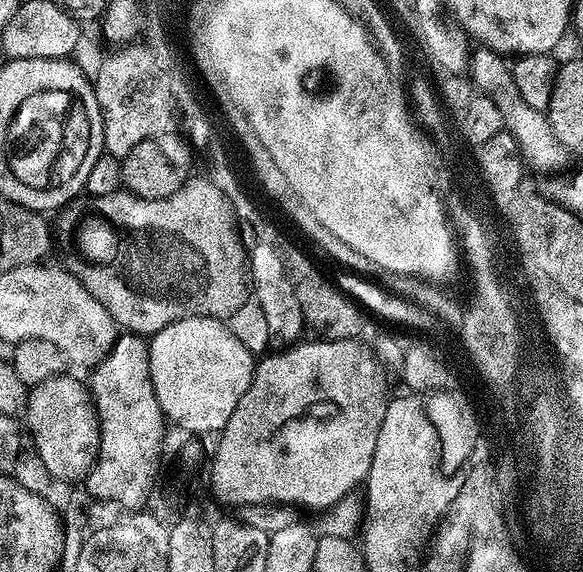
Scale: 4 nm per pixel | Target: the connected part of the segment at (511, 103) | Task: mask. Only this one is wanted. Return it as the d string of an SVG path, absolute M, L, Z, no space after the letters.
M487 47L473 48L468 58L468 73L471 76L475 88L483 96L492 97L498 107L502 107L504 124L507 132L516 136L525 158L540 157L548 153L552 148L557 148L556 136L552 134L552 128L547 116L541 110L534 107L526 107L526 99L518 95L518 87L514 87L514 79L509 62L494 49Z

